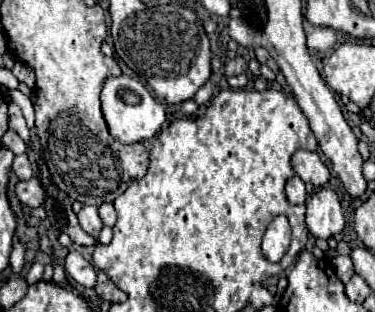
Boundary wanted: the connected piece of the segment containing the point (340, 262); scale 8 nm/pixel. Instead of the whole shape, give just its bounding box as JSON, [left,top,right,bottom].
[331,255,353,283]

